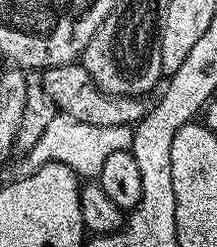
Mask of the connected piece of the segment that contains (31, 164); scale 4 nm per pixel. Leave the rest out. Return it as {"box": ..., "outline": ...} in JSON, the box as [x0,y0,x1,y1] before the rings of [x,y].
{"box":[17,112,134,179],"outline":[[[58,112],[58,115],[47,123],[47,128],[43,134],[39,135],[35,147],[24,154],[25,159],[17,170],[18,174],[26,177],[41,170],[43,166],[50,165],[52,162],[59,162],[65,166],[71,166],[83,179],[95,179],[102,173],[104,162],[112,152],[132,148],[134,132],[134,128],[129,125],[96,126],[91,123],[80,123],[79,119],[75,119],[74,116]]]}

